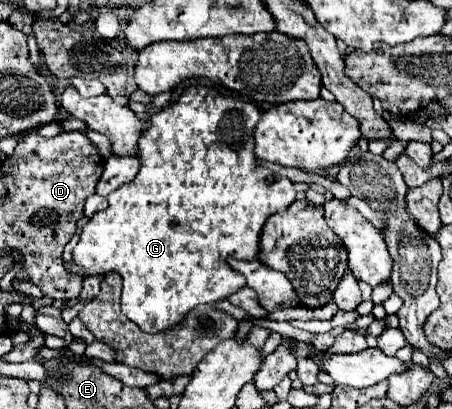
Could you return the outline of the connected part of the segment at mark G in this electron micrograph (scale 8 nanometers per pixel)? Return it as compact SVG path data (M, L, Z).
M189 87L185 91L185 95L173 103L169 109L161 109L159 113L155 113L151 117L151 125L141 133L139 139L139 161L141 161L141 169L137 173L137 177L127 183L125 187L119 187L117 191L107 195L109 207L105 211L95 213L89 223L83 227L81 231L81 239L77 243L77 247L73 249L73 263L85 269L85 277L91 275L105 275L111 271L117 272L122 278L121 293L121 311L123 315L137 323L145 333L161 333L167 331L179 323L183 323L183 319L187 317L187 313L201 305L201 303L219 303L225 301L229 295L237 293L241 287L245 287L245 277L235 273L229 265L227 259L233 257L239 260L253 260L259 255L259 237L263 231L265 221L277 213L277 211L285 211L293 201L295 201L295 187L287 177L281 177L277 173L273 173L271 169L259 167L255 163L255 155L253 155L253 131L257 125L257 119L261 117L261 111L255 103L245 103L245 101L237 101L233 97L225 97L219 95L215 89L211 87Z

